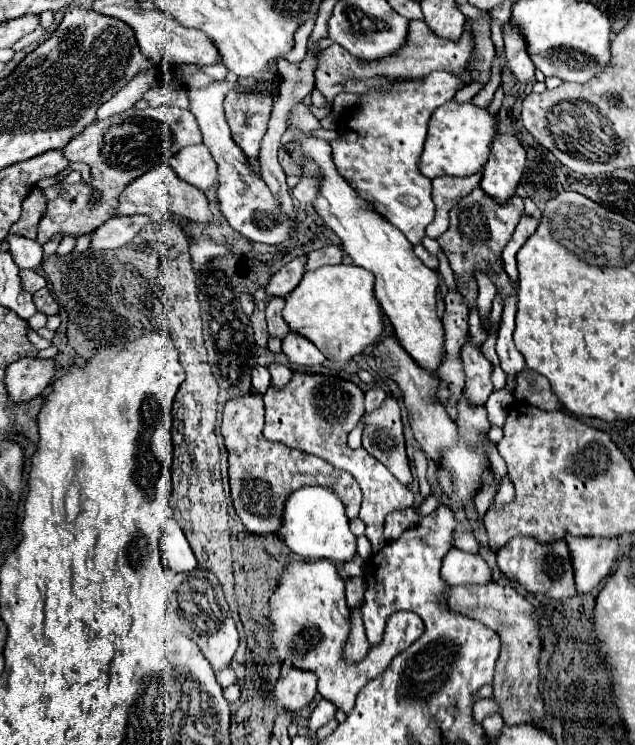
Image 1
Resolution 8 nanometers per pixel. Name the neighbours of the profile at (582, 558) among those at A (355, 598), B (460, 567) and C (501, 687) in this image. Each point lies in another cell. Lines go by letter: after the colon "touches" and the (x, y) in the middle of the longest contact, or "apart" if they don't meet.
A: apart
B: apart
C: apart

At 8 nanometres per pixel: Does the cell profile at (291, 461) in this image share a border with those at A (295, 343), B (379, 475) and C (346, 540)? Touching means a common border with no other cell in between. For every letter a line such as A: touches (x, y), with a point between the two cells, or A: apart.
A: apart
B: touches (312, 454)
C: touches (313, 485)

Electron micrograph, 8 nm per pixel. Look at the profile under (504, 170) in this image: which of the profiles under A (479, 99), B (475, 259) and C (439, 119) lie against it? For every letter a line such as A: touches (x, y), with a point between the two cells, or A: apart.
A: apart
B: touches (494, 197)
C: touches (489, 151)

